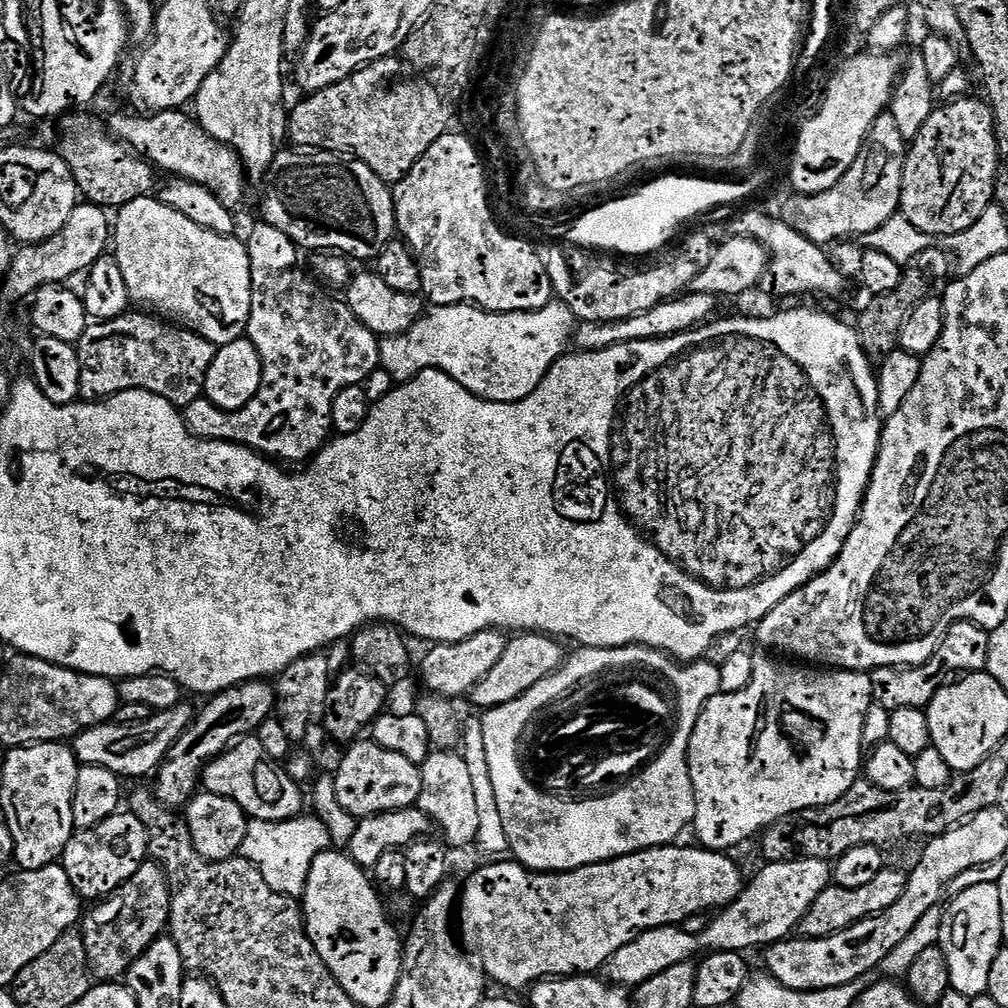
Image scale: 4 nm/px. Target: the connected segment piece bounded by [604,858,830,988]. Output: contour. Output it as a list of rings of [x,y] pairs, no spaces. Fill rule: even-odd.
[[[821,858],[782,863],[768,862],[763,866],[754,880],[745,885],[735,901],[721,909],[703,931],[690,935],[675,925],[643,932],[609,959],[604,967],[605,977],[613,985],[624,984],[630,988],[637,988],[654,975],[684,961],[693,961],[713,953],[740,954],[750,948],[766,948],[775,942],[786,940],[799,922],[801,925],[807,917],[808,910],[817,900],[817,896],[829,887],[830,866]]]

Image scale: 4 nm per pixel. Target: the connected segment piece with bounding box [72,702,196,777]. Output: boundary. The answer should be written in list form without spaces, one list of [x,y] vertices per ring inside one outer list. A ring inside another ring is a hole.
[[[181,702],[170,710],[149,715],[145,722],[132,725],[109,722],[91,728],[73,740],[72,749],[81,765],[105,768],[117,776],[144,776],[151,769],[152,772],[155,766],[162,764],[177,738],[191,725],[195,715],[195,707],[192,708],[188,702]],[[119,742],[127,744],[121,751],[118,748]]]

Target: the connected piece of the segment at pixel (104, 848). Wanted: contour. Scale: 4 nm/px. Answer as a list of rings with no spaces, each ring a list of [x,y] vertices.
[[[120,810],[115,815],[105,818],[100,824],[82,831],[82,838],[77,838],[74,834],[64,848],[62,863],[72,886],[84,888],[84,895],[86,895],[98,894],[94,888],[102,888],[102,886],[96,886],[96,884],[102,884],[102,882],[108,882],[110,891],[112,893],[116,892],[118,886],[126,883],[148,859],[148,832],[146,826],[139,821],[139,818],[132,811]]]

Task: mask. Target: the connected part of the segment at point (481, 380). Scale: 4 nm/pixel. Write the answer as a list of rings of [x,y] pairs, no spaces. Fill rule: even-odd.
[[[553,302],[538,312],[485,312],[473,304],[437,304],[427,310],[429,312],[403,334],[380,340],[381,369],[396,384],[404,384],[422,370],[440,368],[479,400],[492,400],[496,404],[516,404],[530,395],[553,364],[565,355],[567,348],[564,347],[573,343],[578,325],[576,316],[561,302]]]

